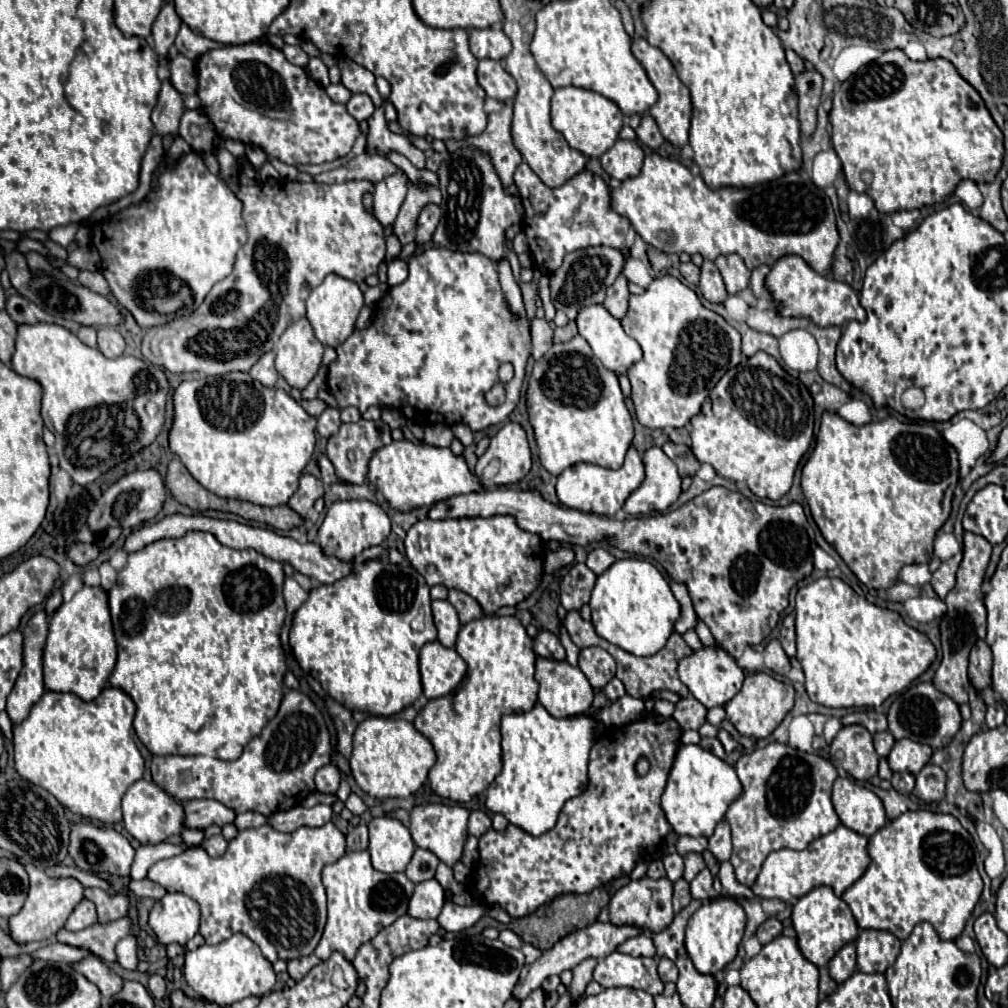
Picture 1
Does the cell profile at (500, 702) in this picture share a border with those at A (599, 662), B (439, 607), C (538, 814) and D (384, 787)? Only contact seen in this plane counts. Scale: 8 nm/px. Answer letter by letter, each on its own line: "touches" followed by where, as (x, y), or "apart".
A: apart
B: touches (457, 635)
C: touches (501, 741)
D: touches (432, 747)

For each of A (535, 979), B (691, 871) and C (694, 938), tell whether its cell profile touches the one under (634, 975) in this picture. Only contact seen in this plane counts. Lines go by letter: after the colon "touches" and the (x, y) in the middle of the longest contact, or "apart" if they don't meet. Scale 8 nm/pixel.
A: touches (607, 955)
B: apart
C: apart

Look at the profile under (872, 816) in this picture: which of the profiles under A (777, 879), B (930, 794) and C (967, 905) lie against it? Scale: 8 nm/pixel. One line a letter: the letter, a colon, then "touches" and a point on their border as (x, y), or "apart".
A: touches (853, 830)
B: apart
C: touches (878, 830)

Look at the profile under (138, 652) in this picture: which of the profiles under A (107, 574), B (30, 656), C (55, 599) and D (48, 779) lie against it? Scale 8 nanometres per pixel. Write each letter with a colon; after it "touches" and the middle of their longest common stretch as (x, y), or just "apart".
A: touches (115, 580)
B: apart
C: apart
D: touches (132, 701)

